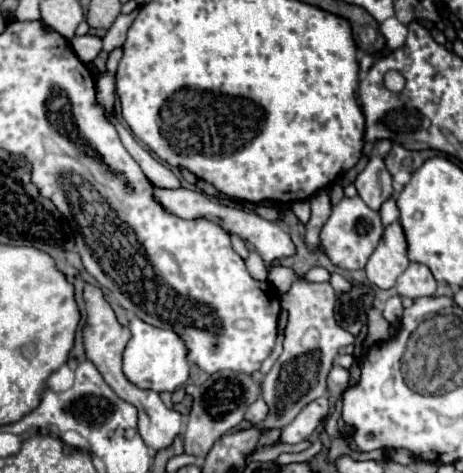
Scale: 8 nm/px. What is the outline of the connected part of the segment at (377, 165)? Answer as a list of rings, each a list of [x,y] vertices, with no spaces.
[[[370,157],[366,169],[356,179],[356,187],[366,205],[374,211],[378,211],[380,205],[392,195],[392,177],[380,157]]]

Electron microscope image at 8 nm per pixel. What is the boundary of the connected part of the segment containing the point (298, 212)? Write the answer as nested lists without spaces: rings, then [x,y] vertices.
[[[296,201],[294,205],[292,205],[292,211],[294,211],[294,215],[306,225],[308,221],[310,221],[310,203],[308,201]]]

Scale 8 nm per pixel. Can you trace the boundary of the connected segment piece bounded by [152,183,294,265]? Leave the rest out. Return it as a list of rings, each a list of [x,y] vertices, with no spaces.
[[[152,183],[152,195],[154,195],[154,201],[164,207],[166,213],[172,213],[180,219],[208,219],[208,221],[220,225],[228,235],[238,235],[240,239],[248,241],[262,255],[266,265],[270,265],[274,259],[294,255],[294,243],[288,235],[286,225],[280,223],[280,221],[266,221],[260,215],[256,215],[254,211],[221,204],[217,198],[208,198],[204,193],[190,191],[190,189],[184,189],[184,187],[164,189],[164,187],[158,187],[158,185]]]

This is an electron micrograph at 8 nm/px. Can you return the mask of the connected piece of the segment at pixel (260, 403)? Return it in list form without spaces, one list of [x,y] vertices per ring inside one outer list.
[[[256,399],[256,401],[248,407],[248,411],[246,411],[246,419],[248,419],[252,425],[262,423],[266,417],[268,417],[268,405],[264,403],[264,399]]]

